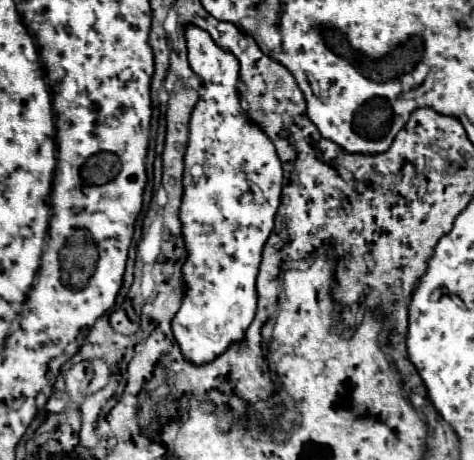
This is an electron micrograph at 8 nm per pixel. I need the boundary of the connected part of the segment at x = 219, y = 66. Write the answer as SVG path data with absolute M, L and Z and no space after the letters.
M196 26L186 28L188 61L202 78L202 94L190 118L190 138L184 155L184 198L180 206L182 236L188 250L188 260L182 268L186 294L178 314L172 320L172 332L186 360L194 364L212 362L232 342L244 338L246 328L256 314L256 274L264 242L274 228L274 216L281 204L283 183L282 162L270 138L250 124L238 100L238 60L214 46L210 34Z

